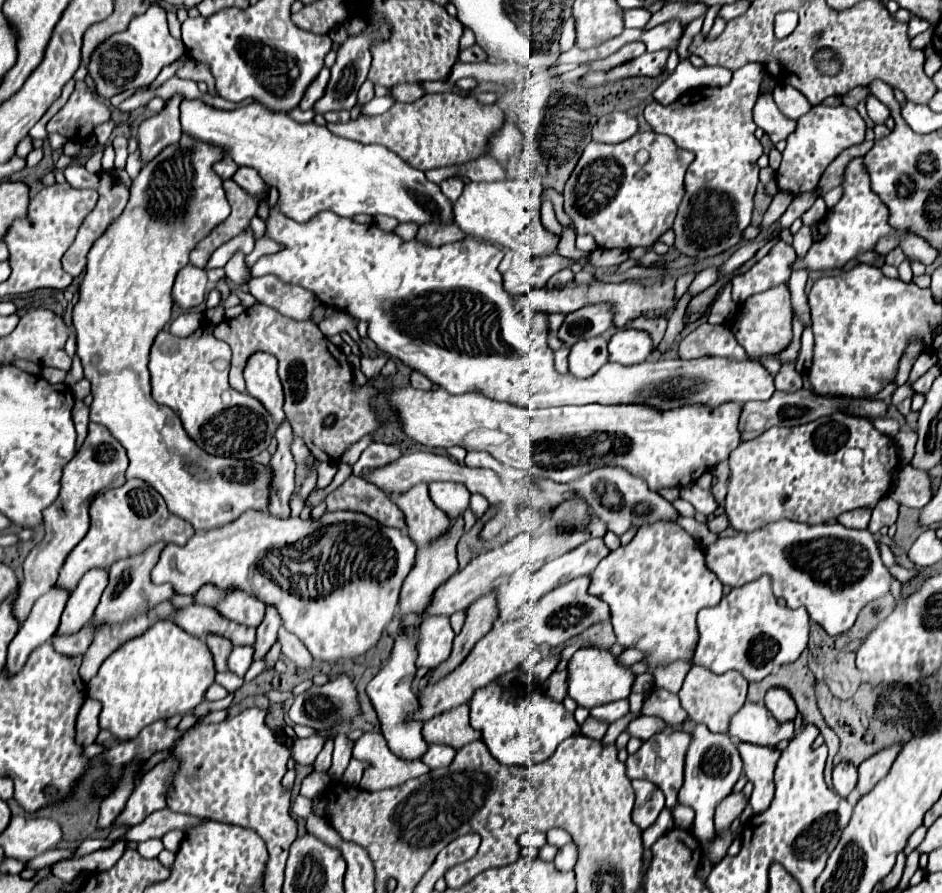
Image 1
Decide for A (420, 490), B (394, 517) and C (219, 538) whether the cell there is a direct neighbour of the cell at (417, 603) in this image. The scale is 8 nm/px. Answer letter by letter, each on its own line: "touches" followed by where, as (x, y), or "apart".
A: touches (439, 537)
B: apart
C: touches (403, 583)

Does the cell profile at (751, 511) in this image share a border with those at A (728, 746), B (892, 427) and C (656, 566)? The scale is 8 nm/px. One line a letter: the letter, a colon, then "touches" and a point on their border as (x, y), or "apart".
A: apart
B: touches (880, 431)
C: apart

